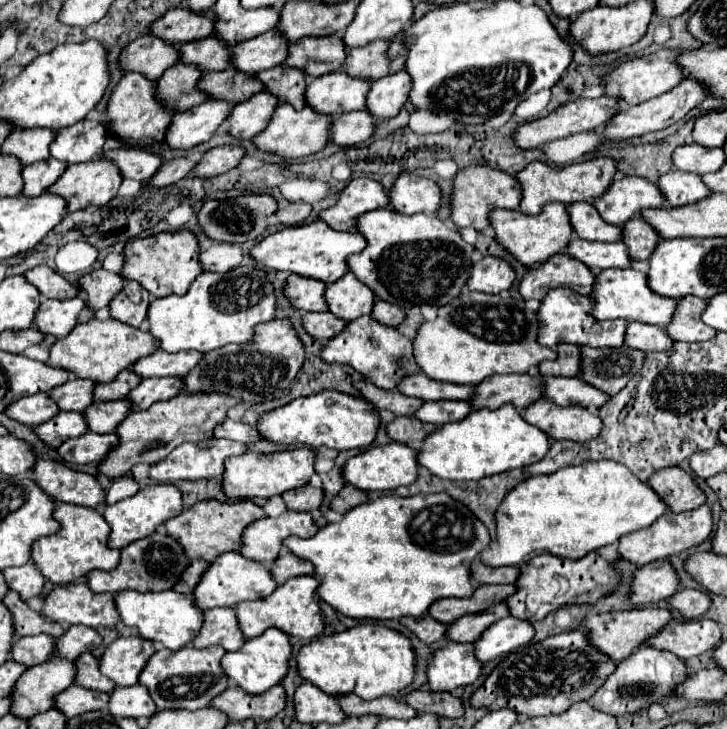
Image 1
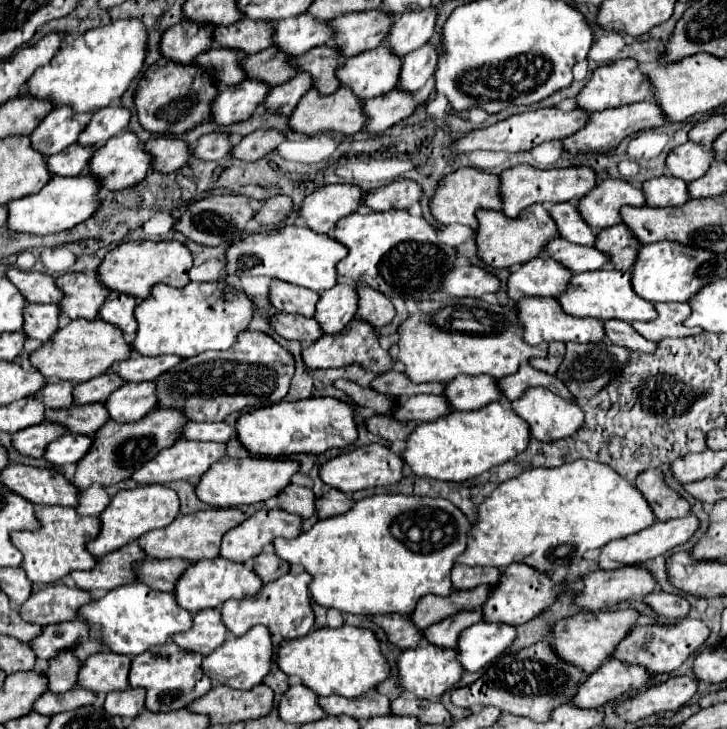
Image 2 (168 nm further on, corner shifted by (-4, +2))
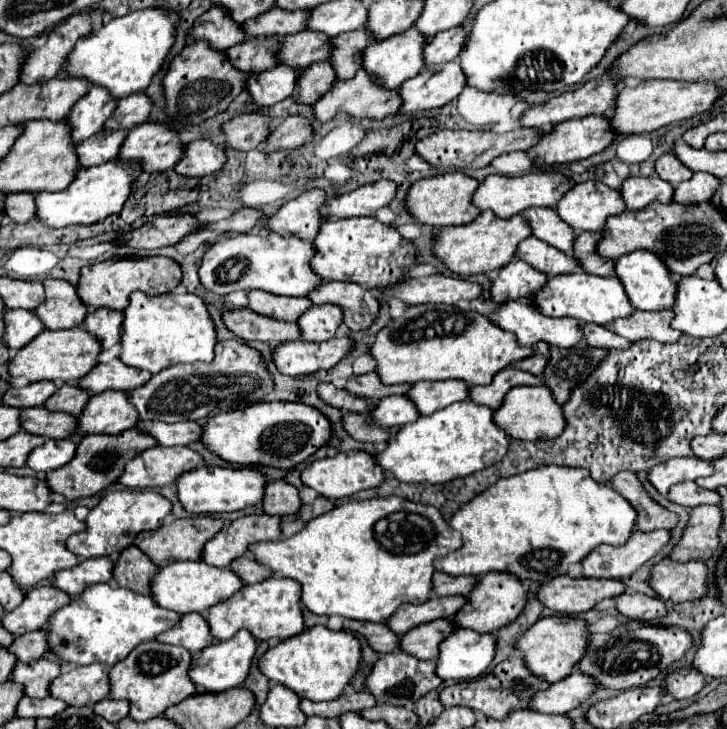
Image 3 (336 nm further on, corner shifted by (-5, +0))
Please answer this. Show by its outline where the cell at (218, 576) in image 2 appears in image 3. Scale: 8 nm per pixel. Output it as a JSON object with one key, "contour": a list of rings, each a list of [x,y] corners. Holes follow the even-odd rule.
{"contour":[[[180,561],[160,569],[160,575],[152,581],[152,597],[160,603],[160,607],[198,607],[198,609],[172,609],[178,615],[186,615],[188,611],[204,613],[212,605],[232,597],[236,591],[244,587],[244,581],[232,569],[212,567],[204,561]]]}

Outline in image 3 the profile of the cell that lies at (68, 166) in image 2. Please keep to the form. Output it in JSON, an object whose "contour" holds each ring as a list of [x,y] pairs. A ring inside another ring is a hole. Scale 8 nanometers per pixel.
{"contour":[[[98,131],[90,139],[76,145],[74,151],[78,155],[80,167],[94,167],[94,165],[102,165],[102,163],[116,159],[116,151],[120,149],[124,135],[126,135],[126,131],[114,131],[114,133]]]}

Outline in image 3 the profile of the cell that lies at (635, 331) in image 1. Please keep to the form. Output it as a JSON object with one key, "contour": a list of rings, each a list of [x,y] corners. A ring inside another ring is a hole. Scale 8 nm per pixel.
{"contour":[[[580,323],[584,331],[584,341],[592,347],[602,347],[602,349],[626,349],[632,347],[628,339],[622,335],[616,335],[610,331],[606,325],[596,325],[596,323]]]}

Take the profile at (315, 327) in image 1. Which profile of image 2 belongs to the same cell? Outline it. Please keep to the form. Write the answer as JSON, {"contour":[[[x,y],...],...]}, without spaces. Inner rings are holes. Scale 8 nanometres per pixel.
{"contour":[[[275,313],[269,317],[269,325],[273,331],[283,337],[283,339],[295,339],[299,343],[313,343],[317,341],[323,331],[321,327],[313,321],[313,317],[303,317],[303,315],[289,315],[289,313]]]}

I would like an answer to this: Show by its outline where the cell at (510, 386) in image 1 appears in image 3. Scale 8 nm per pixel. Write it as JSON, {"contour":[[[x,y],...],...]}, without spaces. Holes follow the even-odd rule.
{"contour":[[[460,379],[420,381],[412,385],[412,391],[408,391],[408,397],[416,403],[422,415],[432,415],[456,401],[466,401],[468,389],[470,385]]]}

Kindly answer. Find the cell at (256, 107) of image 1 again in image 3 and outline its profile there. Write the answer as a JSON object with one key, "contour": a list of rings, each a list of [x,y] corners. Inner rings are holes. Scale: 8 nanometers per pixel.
{"contour":[[[328,61],[314,63],[312,67],[304,69],[304,73],[298,77],[294,91],[296,103],[316,103],[316,99],[320,99],[320,95],[324,95],[324,91],[328,91],[328,87],[332,87],[334,81],[336,75],[332,75],[332,67],[328,67]]]}

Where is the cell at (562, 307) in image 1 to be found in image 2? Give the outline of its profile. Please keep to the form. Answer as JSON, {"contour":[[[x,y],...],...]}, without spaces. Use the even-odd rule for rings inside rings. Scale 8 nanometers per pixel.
{"contour":[[[523,297],[515,305],[519,325],[523,327],[523,339],[529,345],[539,345],[539,343],[551,343],[551,341],[575,341],[575,343],[599,343],[605,339],[603,333],[603,321],[597,319],[581,319],[581,317],[571,317],[559,309],[559,303],[551,297]]]}

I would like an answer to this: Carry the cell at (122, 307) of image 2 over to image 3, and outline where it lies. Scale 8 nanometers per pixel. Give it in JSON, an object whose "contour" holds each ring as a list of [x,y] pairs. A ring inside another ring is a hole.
{"contour":[[[100,307],[100,309],[88,313],[84,329],[102,341],[102,349],[108,349],[108,347],[120,343],[122,323],[124,323],[122,311]]]}

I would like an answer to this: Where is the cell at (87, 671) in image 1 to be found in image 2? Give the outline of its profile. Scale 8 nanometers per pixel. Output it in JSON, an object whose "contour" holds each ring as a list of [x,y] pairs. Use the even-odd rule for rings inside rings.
{"contour":[[[71,651],[57,653],[53,659],[49,659],[49,667],[45,669],[47,681],[49,681],[47,689],[51,693],[65,693],[65,691],[73,689],[79,667],[81,667],[81,663],[77,661],[77,657]]]}

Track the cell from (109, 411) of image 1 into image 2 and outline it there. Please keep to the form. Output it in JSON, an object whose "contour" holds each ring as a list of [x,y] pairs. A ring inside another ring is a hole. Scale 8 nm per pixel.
{"contour":[[[103,403],[71,405],[67,409],[47,409],[45,421],[59,423],[73,433],[91,437],[101,425],[105,425],[109,421],[109,413]]]}

